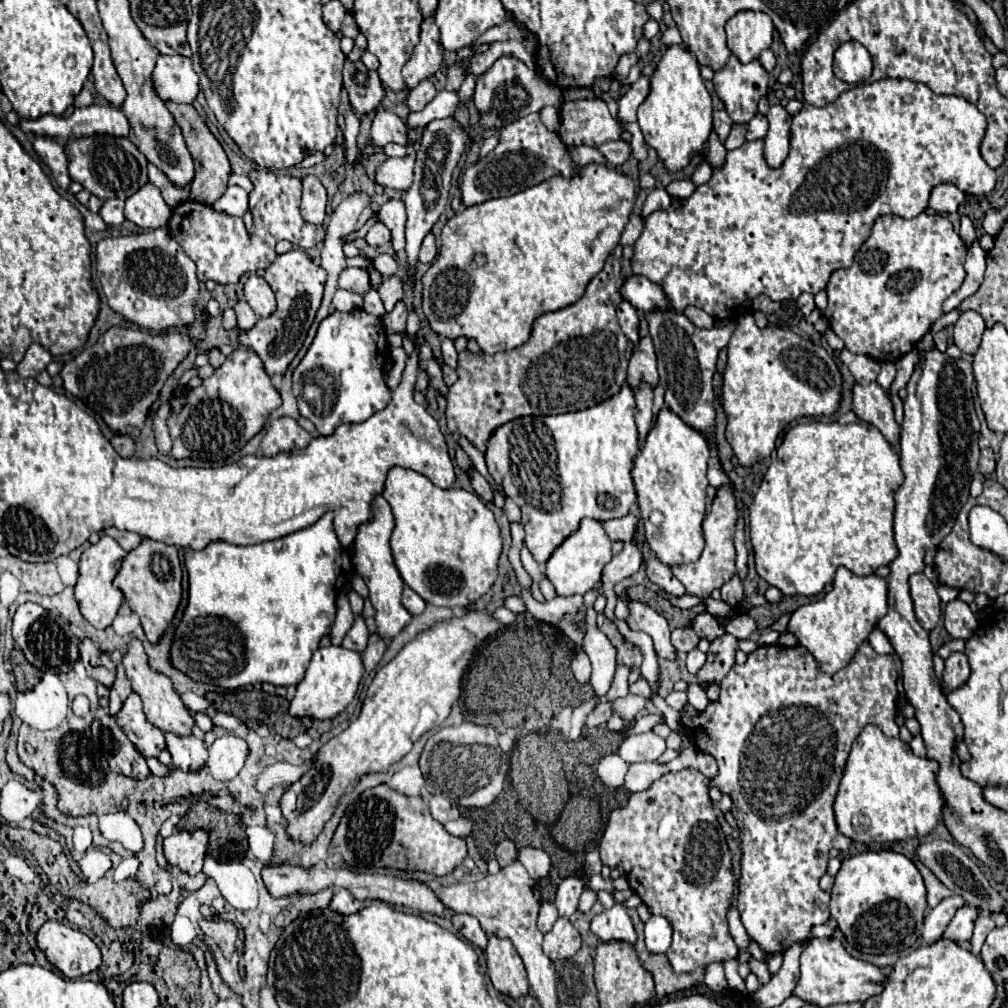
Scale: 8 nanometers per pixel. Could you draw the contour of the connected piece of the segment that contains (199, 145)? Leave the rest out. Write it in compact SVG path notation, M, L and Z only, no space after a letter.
M167 102L165 104L167 110L173 114L175 122L179 124L181 132L183 132L183 138L187 142L187 148L189 152L193 154L193 160L195 160L195 180L191 184L191 194L189 198L195 200L195 202L201 202L201 204L213 204L219 196L225 194L227 190L227 180L229 180L229 174L231 174L231 166L229 166L229 160L221 148L221 144L217 142L217 138L209 132L207 124L203 122L203 118L197 114L197 110L191 106L191 104L177 104L177 102Z

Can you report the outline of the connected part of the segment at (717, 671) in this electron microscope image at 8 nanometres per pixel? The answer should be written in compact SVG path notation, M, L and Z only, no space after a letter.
M727 632L723 636L717 636L707 650L707 662L705 662L703 670L697 674L697 682L705 690L711 682L721 682L721 678L735 664L735 652L737 652L735 636L731 636Z

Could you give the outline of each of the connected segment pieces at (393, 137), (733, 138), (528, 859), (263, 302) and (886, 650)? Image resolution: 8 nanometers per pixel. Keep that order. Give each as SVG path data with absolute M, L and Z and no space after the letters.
M377 110L373 118L373 126L371 126L371 138L379 146L385 146L389 142L409 146L405 122L397 114L387 112L387 110Z
M735 124L725 140L725 148L727 150L733 150L733 148L739 148L743 142L745 142L745 132L747 132L747 124Z
M529 846L519 850L519 862L525 866L531 878L543 878L549 874L549 868L551 868L551 860L547 852L539 848L529 848Z
M251 274L245 282L245 300L257 316L269 316L275 312L275 294L271 286L257 274Z
M875 628L875 630L871 632L869 644L871 644L879 654L893 654L893 646L891 646L889 638L887 638L879 628Z

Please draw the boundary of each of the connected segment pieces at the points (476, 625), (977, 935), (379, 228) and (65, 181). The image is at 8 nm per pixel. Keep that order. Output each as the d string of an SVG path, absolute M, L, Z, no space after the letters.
M467 612L461 618L435 624L431 630L421 632L389 664L379 668L367 688L359 718L321 746L313 756L315 772L309 768L297 782L287 786L281 796L279 808L285 818L287 836L301 844L311 844L333 816L339 798L355 780L369 772L387 772L391 764L399 762L413 746L413 730L417 728L421 710L431 708L433 726L439 726L461 696L461 678L475 648L499 628L501 624L493 620L489 612Z
M981 914L977 920L975 920L975 930L973 930L973 938L971 938L971 944L973 944L973 954L975 956L979 956L979 952L981 952L981 946L983 946L983 942L985 942L985 938L987 938L987 934L991 932L995 928L995 922L993 922L993 918L989 916L989 914Z
M375 222L375 226L367 232L365 240L367 240L367 244L369 244L369 246L383 246L383 244L387 244L387 242L391 240L391 232L387 230L387 226L385 226L385 224Z
M37 136L33 140L33 150L39 154L39 158L49 166L55 182L61 186L61 188L69 188L71 184L71 178L69 178L69 172L67 172L67 156L65 156L65 150L63 150L63 144L57 144L53 138L43 138L43 136Z

